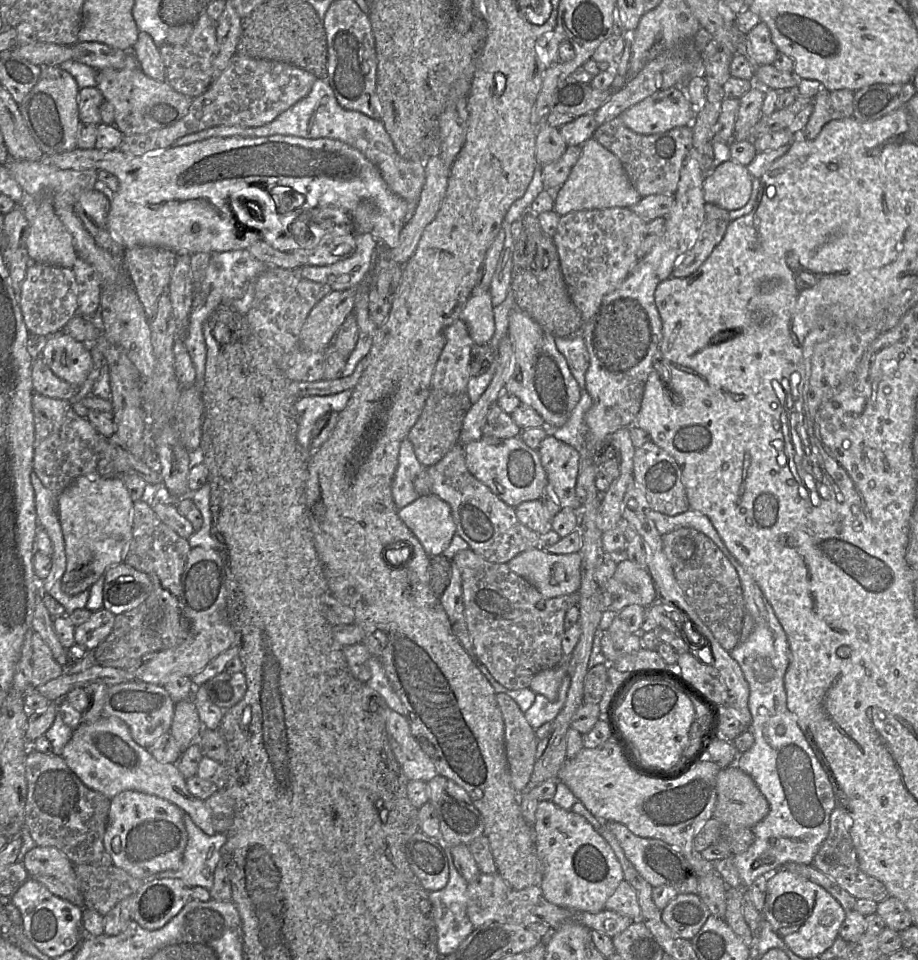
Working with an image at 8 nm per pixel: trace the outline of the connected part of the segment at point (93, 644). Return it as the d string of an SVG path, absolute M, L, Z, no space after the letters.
M104 607L92 612L89 619L75 626L75 644L85 650L94 650L112 631L115 615Z

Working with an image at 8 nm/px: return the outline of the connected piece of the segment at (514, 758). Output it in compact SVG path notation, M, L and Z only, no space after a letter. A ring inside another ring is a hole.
M496 693L504 721L505 751L511 784L522 794L536 761L538 739L517 703L505 693Z

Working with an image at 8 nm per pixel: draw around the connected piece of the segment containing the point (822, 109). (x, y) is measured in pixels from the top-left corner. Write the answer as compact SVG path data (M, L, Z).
M822 89L813 98L813 111L800 134L800 138L812 140L817 137L825 124L832 120L852 117L854 91Z

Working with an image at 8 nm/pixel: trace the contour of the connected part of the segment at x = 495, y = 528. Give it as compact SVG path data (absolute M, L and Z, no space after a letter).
M455 444L439 462L425 468L431 480L432 494L449 504L456 533L473 551L490 562L508 563L518 554L540 546L539 534L519 521L515 508L503 502L470 473L465 462L464 445Z

